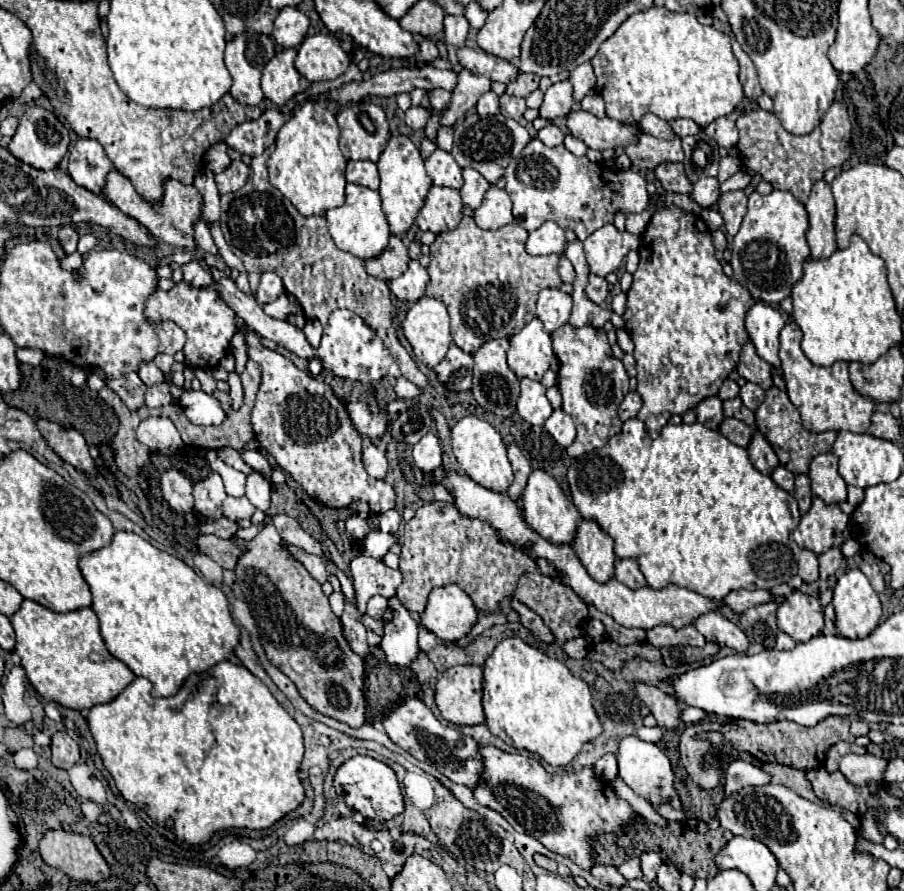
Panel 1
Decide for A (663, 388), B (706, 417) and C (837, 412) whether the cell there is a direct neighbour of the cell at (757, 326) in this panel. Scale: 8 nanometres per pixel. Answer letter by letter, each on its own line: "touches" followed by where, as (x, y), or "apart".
A: touches (744, 319)
B: apart
C: touches (779, 343)

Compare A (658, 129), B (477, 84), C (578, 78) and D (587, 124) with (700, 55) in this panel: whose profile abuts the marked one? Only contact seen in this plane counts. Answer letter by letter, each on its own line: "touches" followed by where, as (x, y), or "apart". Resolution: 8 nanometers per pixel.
A: touches (655, 115)
B: apart
C: touches (594, 74)
D: touches (621, 120)

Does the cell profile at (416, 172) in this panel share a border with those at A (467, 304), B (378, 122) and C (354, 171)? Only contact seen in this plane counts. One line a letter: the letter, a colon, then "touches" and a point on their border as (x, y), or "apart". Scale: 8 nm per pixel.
A: apart
B: touches (383, 148)
C: touches (378, 176)

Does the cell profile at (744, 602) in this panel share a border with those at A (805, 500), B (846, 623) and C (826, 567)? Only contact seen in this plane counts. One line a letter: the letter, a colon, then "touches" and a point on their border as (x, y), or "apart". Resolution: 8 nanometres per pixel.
A: apart
B: apart
C: apart

